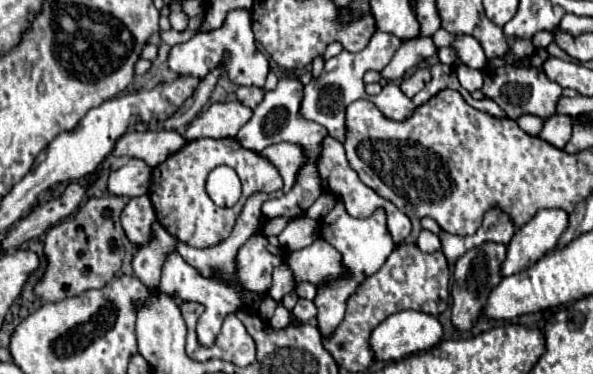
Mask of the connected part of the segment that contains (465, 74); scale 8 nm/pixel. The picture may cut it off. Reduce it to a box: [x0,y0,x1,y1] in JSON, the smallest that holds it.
[456,65,484,91]

